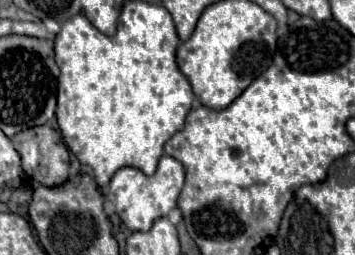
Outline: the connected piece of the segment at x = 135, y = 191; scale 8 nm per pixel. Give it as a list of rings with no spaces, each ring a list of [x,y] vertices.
[[[163,155],[159,159],[155,175],[145,175],[135,167],[121,167],[113,177],[111,183],[105,189],[105,197],[113,201],[119,219],[131,229],[131,231],[145,231],[153,227],[153,221],[167,217],[169,211],[177,205],[177,197],[181,193],[185,181],[185,169],[181,177],[181,163],[169,155]]]

